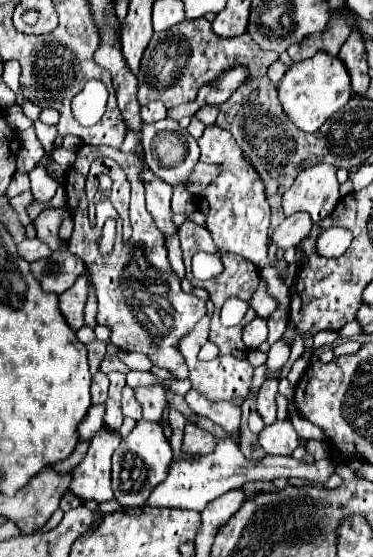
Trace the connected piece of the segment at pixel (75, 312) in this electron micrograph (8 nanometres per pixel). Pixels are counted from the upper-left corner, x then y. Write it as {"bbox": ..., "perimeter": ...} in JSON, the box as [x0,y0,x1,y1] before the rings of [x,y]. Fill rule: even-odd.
{"bbox":[60,275,88,331],"perimeter":[[[82,275],[74,287],[60,295],[60,311],[66,317],[68,325],[76,331],[84,327],[84,307],[88,299],[88,277]]]}

